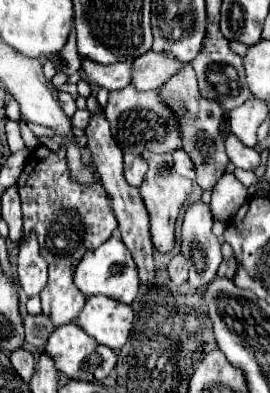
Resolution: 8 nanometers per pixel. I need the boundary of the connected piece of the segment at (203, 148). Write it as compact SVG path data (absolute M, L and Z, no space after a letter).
M185 63L185 71L181 71L181 75L173 75L173 79L169 79L165 87L159 87L157 93L161 103L165 103L165 107L169 107L169 111L173 111L173 115L179 121L179 131L183 139L181 149L185 149L187 155L193 159L197 185L203 191L213 187L223 177L225 165L229 163L229 157L223 147L223 137L221 137L221 119L223 119L221 107L215 101L207 101L201 97L191 63Z

